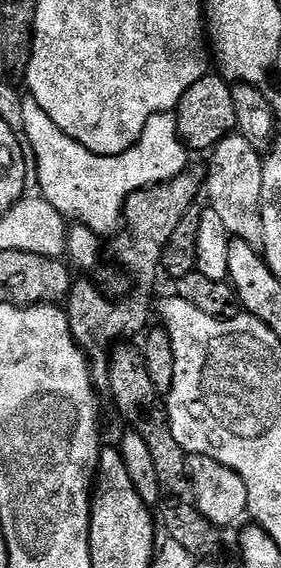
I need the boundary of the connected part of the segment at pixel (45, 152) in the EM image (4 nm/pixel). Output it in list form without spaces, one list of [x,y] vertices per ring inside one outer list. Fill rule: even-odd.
[[[25,98],[21,104],[21,124],[24,139],[27,141],[28,151],[37,159],[35,164],[35,184],[39,189],[40,195],[55,210],[59,210],[62,216],[72,218],[74,221],[86,224],[87,227],[97,233],[98,237],[105,238],[105,235],[116,233],[123,220],[125,210],[125,200],[131,194],[135,194],[141,188],[150,188],[153,184],[164,184],[167,180],[174,180],[176,176],[182,175],[189,164],[190,153],[187,151],[180,131],[177,127],[176,119],[168,112],[155,114],[147,122],[143,134],[137,139],[137,143],[131,145],[126,152],[118,156],[100,156],[91,150],[87,150],[79,142],[75,142],[31,98]]]

